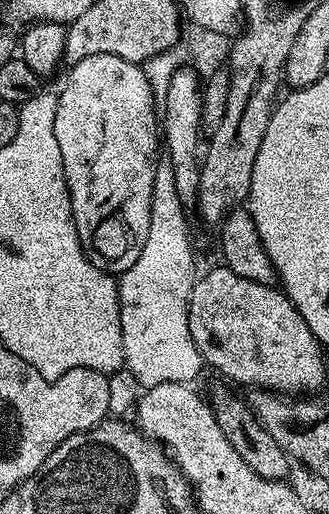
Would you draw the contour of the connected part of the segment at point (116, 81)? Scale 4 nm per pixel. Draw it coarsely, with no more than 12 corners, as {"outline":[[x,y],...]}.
{"outline":[[119,56],[68,67],[55,140],[79,244],[147,244],[159,110]]}

